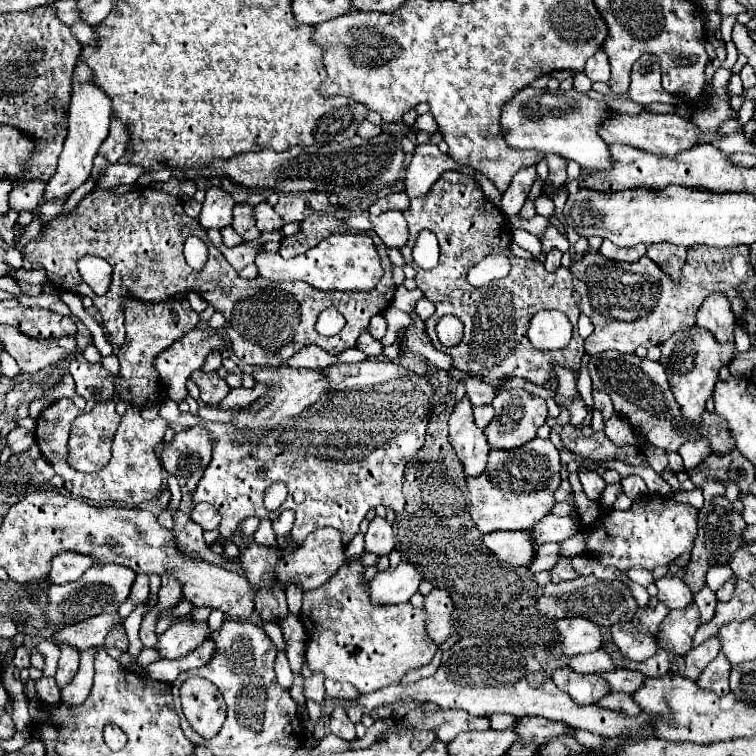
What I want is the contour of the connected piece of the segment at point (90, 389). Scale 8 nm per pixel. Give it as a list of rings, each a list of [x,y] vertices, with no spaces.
[[[82,353],[74,355],[70,361],[70,375],[76,381],[76,393],[86,399],[86,409],[92,409],[96,405],[94,391],[102,393],[102,401],[112,397],[114,391],[114,375],[108,373],[100,363],[90,363]]]

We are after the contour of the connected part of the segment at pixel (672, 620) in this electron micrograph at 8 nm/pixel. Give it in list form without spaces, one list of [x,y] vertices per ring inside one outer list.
[[[690,603],[686,609],[672,609],[664,617],[658,629],[658,645],[666,651],[686,655],[692,649],[692,637],[698,629],[700,613],[694,603]]]

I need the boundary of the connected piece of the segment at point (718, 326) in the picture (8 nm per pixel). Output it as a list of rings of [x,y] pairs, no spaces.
[[[710,295],[698,315],[696,315],[696,325],[710,331],[716,341],[720,343],[734,343],[734,329],[736,329],[736,319],[732,315],[730,303],[724,295]]]

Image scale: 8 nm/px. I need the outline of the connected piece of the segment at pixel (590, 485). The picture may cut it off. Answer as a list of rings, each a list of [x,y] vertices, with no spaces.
[[[582,471],[582,473],[578,473],[578,475],[580,475],[580,481],[582,481],[582,487],[584,487],[586,497],[588,497],[590,501],[600,501],[602,491],[604,491],[604,487],[606,487],[604,479],[602,479],[598,473],[594,473],[594,471]]]

